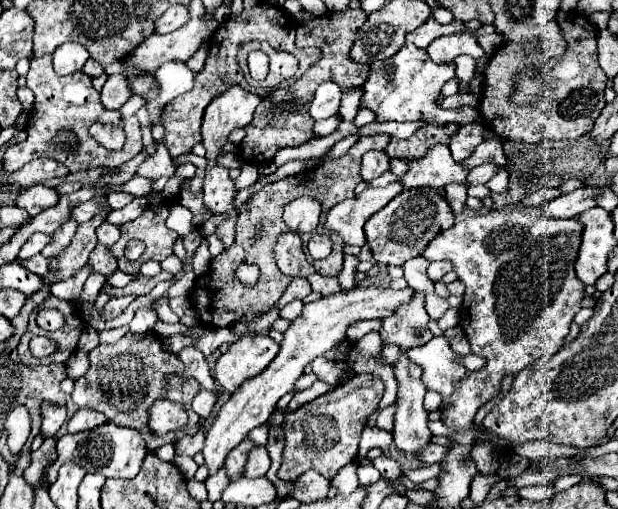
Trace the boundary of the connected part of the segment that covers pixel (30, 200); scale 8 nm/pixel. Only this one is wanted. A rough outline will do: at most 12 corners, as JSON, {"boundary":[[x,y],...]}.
{"boundary":[[34,185],[16,199],[16,205],[36,217],[58,203],[58,191]]}

